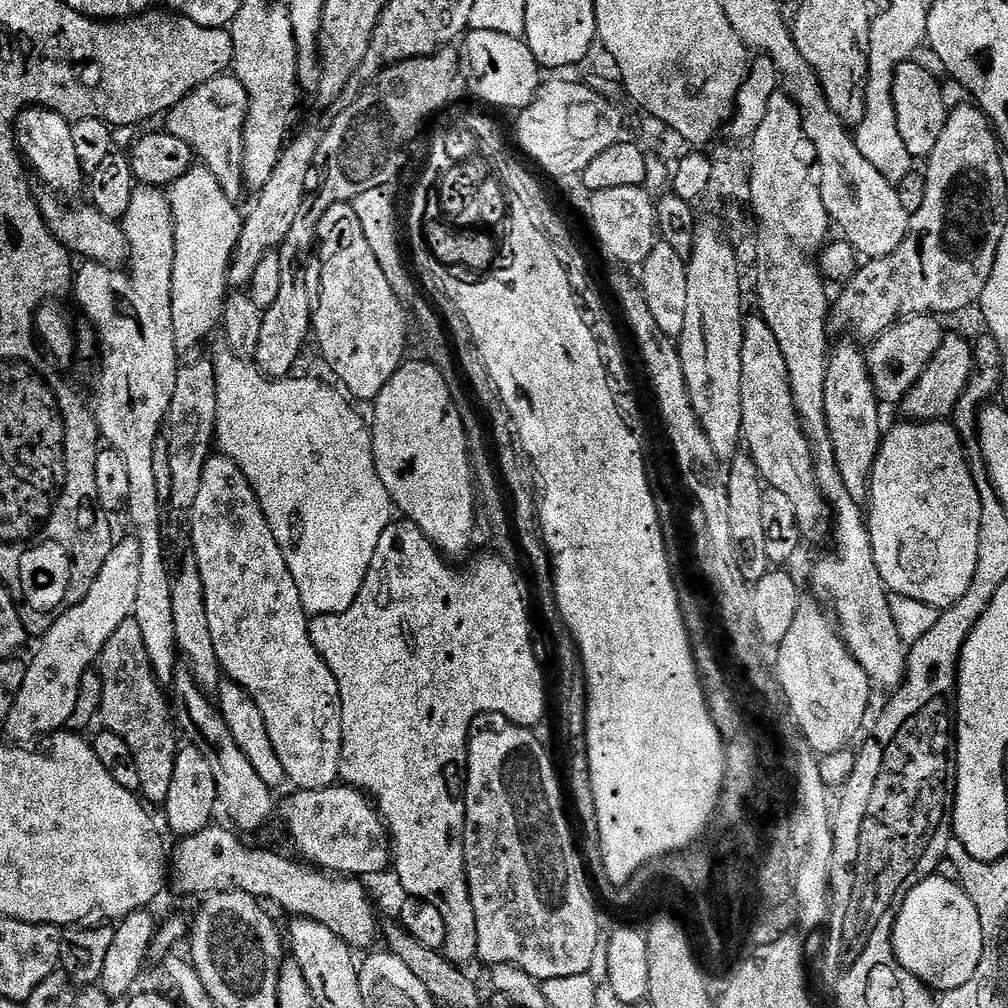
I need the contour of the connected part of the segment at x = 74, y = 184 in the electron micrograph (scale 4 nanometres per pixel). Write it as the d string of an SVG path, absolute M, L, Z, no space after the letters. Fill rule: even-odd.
M29 106L16 117L16 143L30 165L35 179L48 187L47 191L61 197L76 196L86 188L86 173L78 162L78 154L74 147L72 124L62 114L50 111L49 108Z

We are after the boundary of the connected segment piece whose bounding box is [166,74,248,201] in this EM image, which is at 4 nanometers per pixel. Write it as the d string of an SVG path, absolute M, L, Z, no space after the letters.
M225 74L198 86L166 113L167 132L190 145L199 163L220 183L226 198L234 201L239 201L240 195L246 192L242 174L242 134L247 109L248 95L242 82L238 82L235 75Z

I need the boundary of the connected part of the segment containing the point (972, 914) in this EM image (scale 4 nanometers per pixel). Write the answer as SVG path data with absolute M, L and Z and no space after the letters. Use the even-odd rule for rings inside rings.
M935 874L927 876L908 891L904 901L896 909L896 921L892 927L892 949L897 962L903 968L910 970L910 974L917 976L937 993L943 994L950 990L958 990L958 986L966 986L966 982L974 978L978 962L982 962L984 949L982 922L978 918L974 902L970 902L970 898L957 881L947 880Z

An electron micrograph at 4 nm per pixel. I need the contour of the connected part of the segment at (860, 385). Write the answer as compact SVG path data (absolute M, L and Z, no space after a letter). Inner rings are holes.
M855 339L844 340L831 349L826 370L826 426L830 430L830 442L834 446L834 462L842 483L850 492L850 498L864 502L872 485L874 462L878 458L882 427L880 408L882 401L876 396L874 382L870 378L865 349Z

